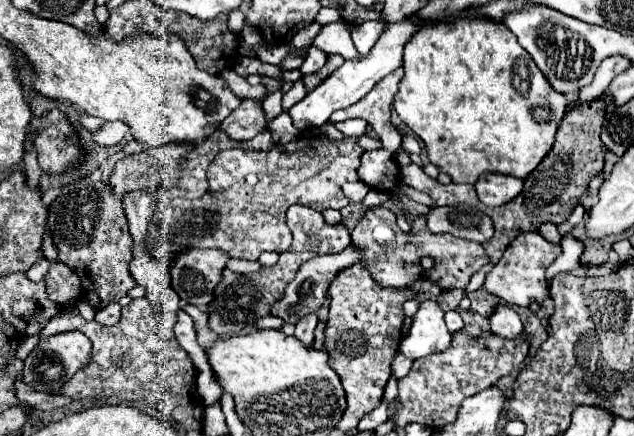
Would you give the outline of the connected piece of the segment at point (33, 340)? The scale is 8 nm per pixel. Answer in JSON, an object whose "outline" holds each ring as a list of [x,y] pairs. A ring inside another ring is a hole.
{"outline":[[[36,333],[36,335],[26,335],[26,337],[22,339],[22,343],[18,345],[18,351],[16,351],[16,357],[18,357],[18,359],[24,361],[24,357],[38,345],[38,341],[40,341],[38,335],[40,335],[40,333]]]}

